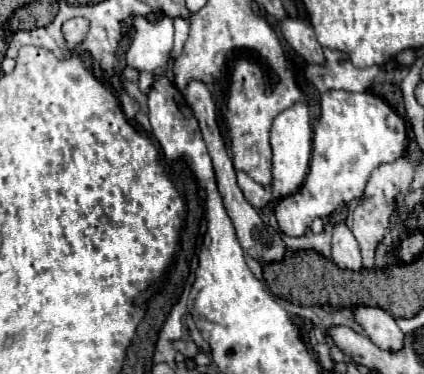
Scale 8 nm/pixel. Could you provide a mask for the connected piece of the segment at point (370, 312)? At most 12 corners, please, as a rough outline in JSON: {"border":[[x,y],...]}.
{"border":[[355,307],[353,317],[379,349],[399,351],[403,333],[387,311]]}

